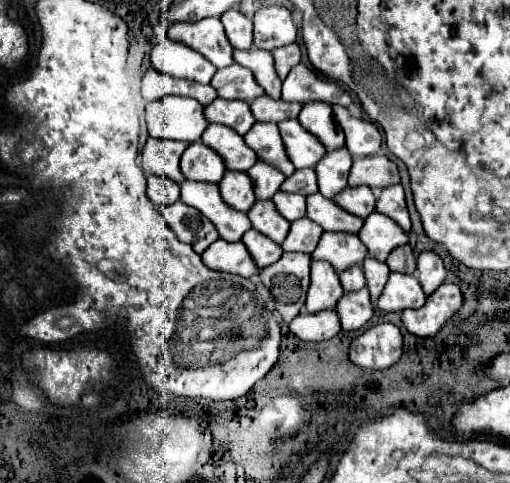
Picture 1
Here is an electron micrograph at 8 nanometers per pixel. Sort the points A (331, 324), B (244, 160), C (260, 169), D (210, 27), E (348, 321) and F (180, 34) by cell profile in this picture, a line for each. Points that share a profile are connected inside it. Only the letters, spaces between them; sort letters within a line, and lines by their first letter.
A
B
C
D F
E

